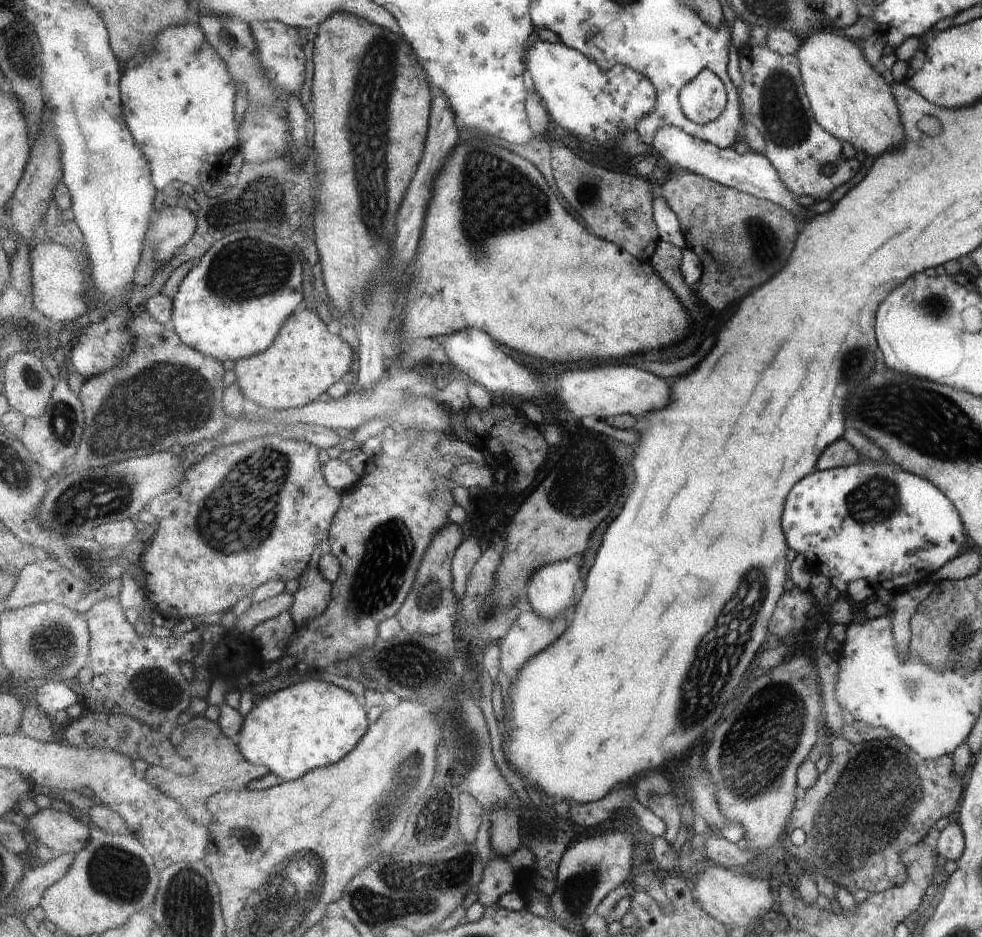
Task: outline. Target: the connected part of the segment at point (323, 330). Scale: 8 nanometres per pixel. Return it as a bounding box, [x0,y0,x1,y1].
[234,310,356,411]

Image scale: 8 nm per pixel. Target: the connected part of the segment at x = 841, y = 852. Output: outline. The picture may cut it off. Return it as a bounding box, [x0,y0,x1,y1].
[781,735,966,895]

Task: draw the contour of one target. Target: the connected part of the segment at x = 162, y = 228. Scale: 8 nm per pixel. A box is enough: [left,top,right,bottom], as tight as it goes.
[150,204,198,272]

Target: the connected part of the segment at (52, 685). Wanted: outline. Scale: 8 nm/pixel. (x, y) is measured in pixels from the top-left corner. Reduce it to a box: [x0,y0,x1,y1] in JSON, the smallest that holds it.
[35,681,80,716]

